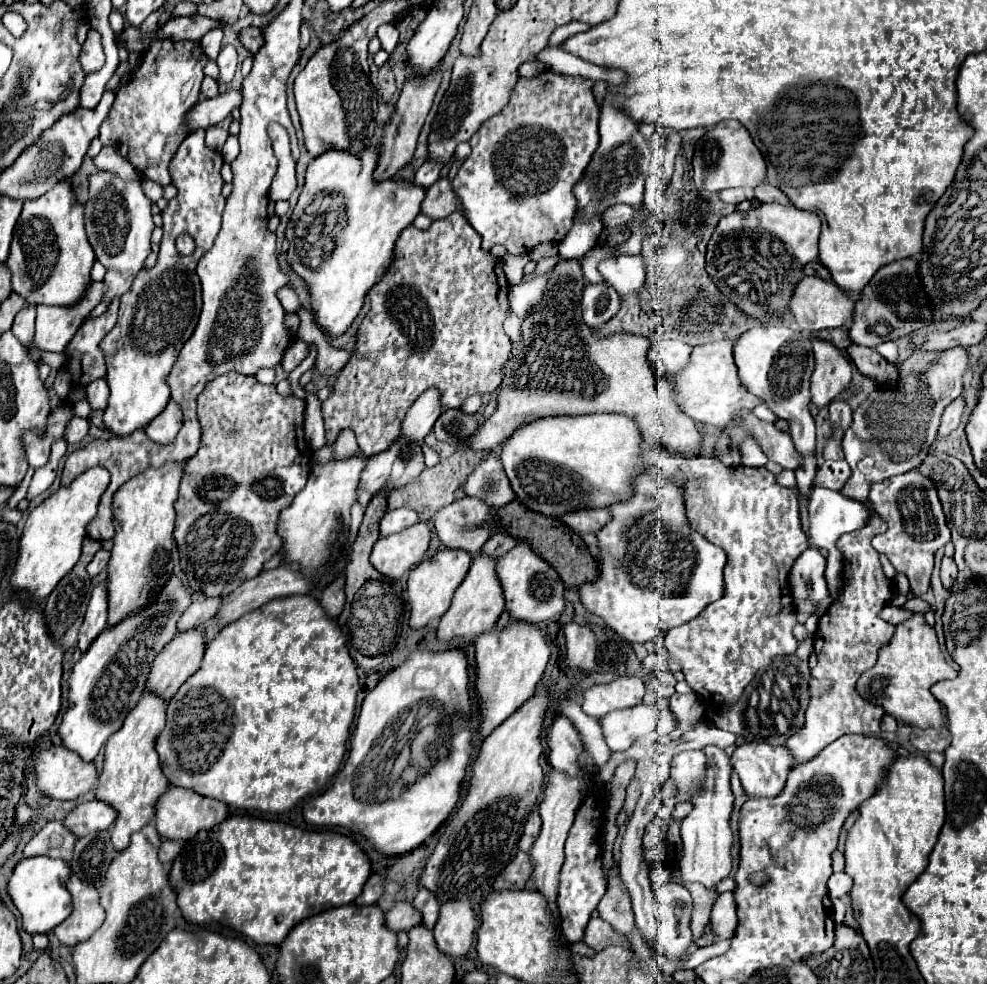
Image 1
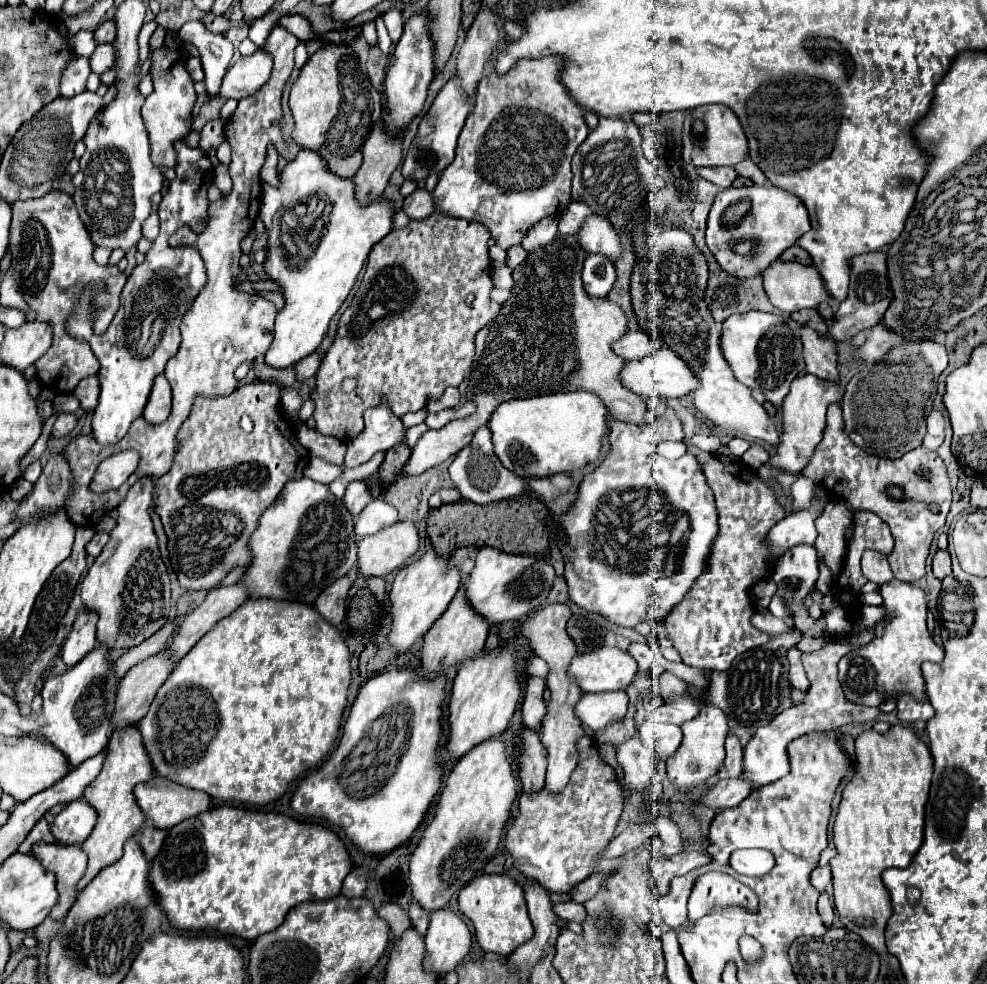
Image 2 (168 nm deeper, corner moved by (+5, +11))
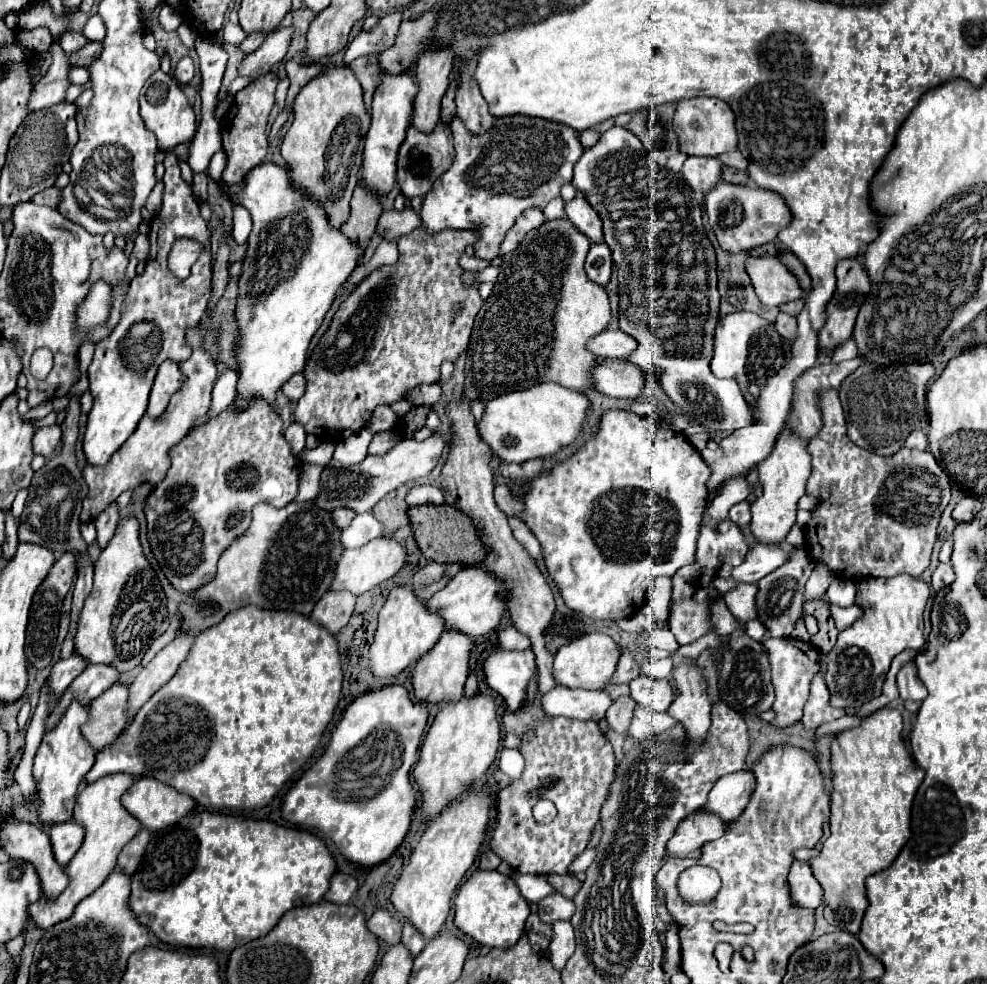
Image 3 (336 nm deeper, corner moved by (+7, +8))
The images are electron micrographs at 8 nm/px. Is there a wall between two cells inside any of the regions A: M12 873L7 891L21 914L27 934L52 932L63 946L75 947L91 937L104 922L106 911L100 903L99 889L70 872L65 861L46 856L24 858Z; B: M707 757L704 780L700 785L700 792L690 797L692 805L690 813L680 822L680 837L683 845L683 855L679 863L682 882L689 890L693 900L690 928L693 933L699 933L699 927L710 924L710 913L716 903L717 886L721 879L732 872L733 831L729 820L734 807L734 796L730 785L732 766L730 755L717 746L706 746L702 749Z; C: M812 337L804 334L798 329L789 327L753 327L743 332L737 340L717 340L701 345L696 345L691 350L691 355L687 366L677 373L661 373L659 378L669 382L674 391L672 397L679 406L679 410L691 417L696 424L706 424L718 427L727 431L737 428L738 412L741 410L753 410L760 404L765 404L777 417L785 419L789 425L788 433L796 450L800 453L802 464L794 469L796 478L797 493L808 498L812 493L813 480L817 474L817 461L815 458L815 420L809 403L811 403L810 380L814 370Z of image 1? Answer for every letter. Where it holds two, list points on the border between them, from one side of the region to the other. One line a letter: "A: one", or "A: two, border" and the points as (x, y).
A: two, border (70, 872), (65, 885), (71, 898), (72, 909), (52, 932)
B: two, border (684, 885), (687, 882), (696, 881), (700, 882), (707, 889), (716, 892)
C: two, border (734, 340), (732, 354), (738, 379), (762, 403)

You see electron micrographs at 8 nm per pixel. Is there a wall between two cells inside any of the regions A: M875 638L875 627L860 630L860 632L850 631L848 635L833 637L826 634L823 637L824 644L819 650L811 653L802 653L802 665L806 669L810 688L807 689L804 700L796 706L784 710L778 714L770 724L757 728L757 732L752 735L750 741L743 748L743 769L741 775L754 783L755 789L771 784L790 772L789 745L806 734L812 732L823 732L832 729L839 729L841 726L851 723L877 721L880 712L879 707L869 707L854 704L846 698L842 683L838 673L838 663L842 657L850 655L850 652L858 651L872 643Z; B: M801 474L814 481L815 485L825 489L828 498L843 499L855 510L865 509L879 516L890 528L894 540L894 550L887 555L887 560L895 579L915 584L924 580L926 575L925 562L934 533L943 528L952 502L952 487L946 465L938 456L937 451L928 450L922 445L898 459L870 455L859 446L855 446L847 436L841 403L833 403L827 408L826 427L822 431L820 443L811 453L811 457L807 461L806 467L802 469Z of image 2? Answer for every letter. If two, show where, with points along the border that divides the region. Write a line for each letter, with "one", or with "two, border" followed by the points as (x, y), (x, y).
A: one
B: one

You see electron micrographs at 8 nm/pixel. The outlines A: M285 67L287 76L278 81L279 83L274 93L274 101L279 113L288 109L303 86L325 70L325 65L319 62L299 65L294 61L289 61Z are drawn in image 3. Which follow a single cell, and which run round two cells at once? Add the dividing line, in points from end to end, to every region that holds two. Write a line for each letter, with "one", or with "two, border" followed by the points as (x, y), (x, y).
A: two, border (287, 76), (289, 84), (284, 103), (285, 109)

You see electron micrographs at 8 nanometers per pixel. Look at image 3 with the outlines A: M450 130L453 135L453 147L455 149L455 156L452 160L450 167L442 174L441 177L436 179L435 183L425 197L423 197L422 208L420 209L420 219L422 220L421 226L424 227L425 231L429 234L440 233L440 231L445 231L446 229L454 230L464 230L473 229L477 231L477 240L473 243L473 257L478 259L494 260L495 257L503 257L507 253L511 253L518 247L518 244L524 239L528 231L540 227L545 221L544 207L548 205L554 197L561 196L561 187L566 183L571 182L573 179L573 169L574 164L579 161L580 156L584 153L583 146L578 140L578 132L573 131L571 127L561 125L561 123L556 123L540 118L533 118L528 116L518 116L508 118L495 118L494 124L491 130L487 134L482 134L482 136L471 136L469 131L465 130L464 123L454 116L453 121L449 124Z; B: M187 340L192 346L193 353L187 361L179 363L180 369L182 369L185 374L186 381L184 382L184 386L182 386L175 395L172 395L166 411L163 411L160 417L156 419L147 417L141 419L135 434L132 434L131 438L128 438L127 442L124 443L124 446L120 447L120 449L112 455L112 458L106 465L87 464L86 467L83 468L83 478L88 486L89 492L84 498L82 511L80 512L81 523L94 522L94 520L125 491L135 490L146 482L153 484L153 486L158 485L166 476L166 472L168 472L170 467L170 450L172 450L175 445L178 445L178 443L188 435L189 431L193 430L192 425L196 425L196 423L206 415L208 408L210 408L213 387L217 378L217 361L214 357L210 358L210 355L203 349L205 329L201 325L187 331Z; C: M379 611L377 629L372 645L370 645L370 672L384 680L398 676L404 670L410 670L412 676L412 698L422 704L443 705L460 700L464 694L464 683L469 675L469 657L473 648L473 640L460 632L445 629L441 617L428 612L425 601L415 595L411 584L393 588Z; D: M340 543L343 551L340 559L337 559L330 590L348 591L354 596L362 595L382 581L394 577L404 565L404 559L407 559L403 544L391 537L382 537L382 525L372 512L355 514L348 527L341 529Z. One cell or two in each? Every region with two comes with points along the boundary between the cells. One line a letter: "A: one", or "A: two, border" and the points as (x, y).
A: two, border (543, 210), (539, 207), (530, 207), (517, 218), (499, 244), (499, 255)
B: one
C: two, border (445, 629), (433, 647), (411, 669)
D: two, border (381, 536), (372, 538), (362, 546), (343, 550)

